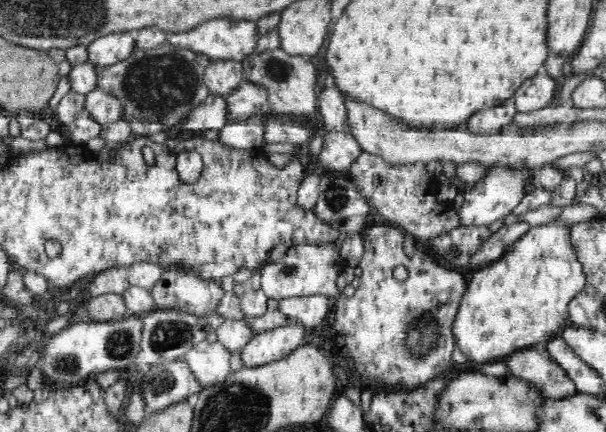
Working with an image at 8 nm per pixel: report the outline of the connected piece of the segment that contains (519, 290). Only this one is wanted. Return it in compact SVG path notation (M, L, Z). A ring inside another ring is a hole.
M561 216L554 218L550 222L546 222L546 224L532 226L526 234L522 234L514 244L511 244L510 250L508 250L508 252L502 257L475 271L471 281L467 284L465 294L462 297L457 312L457 319L453 322L453 333L457 347L469 360L476 363L482 362L484 364L493 362L496 358L500 358L500 356L510 356L517 351L521 351L525 347L536 345L538 343L545 344L548 340L558 334L560 330L562 331L566 326L572 325L569 320L569 302L574 297L580 295L585 290L587 284L582 263L577 259L577 253L574 249L573 241L571 240L573 226L574 224L567 224L567 222L561 220Z

